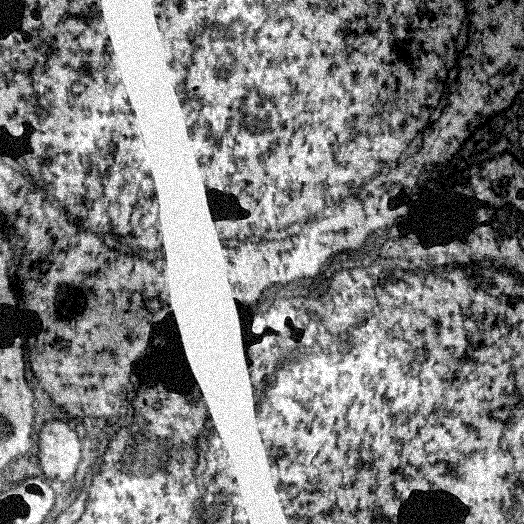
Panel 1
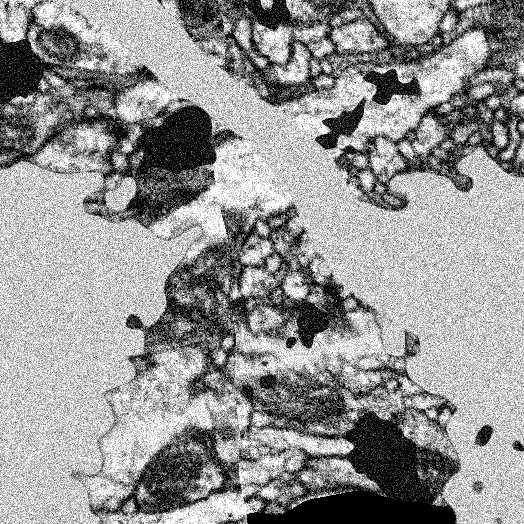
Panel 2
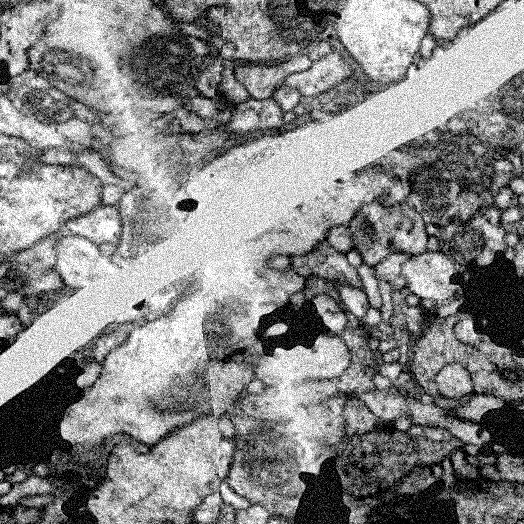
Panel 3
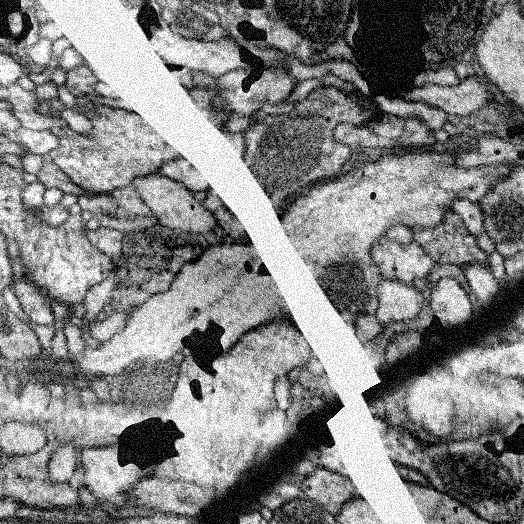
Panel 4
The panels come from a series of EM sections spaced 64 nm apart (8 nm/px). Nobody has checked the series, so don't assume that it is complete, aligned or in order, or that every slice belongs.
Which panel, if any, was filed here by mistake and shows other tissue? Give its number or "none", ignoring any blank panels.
1

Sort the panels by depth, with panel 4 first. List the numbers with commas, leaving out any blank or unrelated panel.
4, 3, 2

